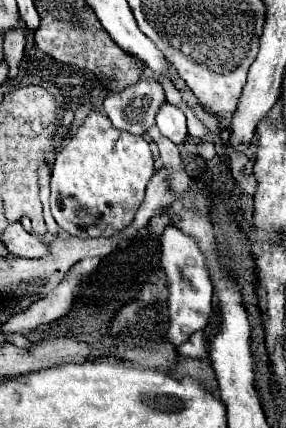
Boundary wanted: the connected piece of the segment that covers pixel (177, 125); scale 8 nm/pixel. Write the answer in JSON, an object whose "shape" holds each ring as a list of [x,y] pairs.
{"shape":[[[165,103],[161,107],[161,111],[157,113],[155,123],[157,123],[161,135],[165,135],[167,139],[171,139],[175,145],[179,145],[179,143],[185,141],[185,137],[187,137],[185,115],[177,107],[173,107],[171,103]]]}

